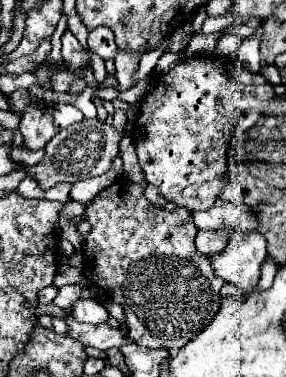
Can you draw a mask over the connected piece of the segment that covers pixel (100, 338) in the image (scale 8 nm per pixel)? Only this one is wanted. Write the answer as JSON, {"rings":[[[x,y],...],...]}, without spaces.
{"rings":[[[68,314],[66,322],[68,322],[68,336],[76,338],[84,346],[108,350],[116,344],[130,344],[130,340],[124,336],[124,332],[120,328],[110,328],[108,324],[98,324],[98,326],[82,324],[82,322],[76,322],[70,314]]]}

